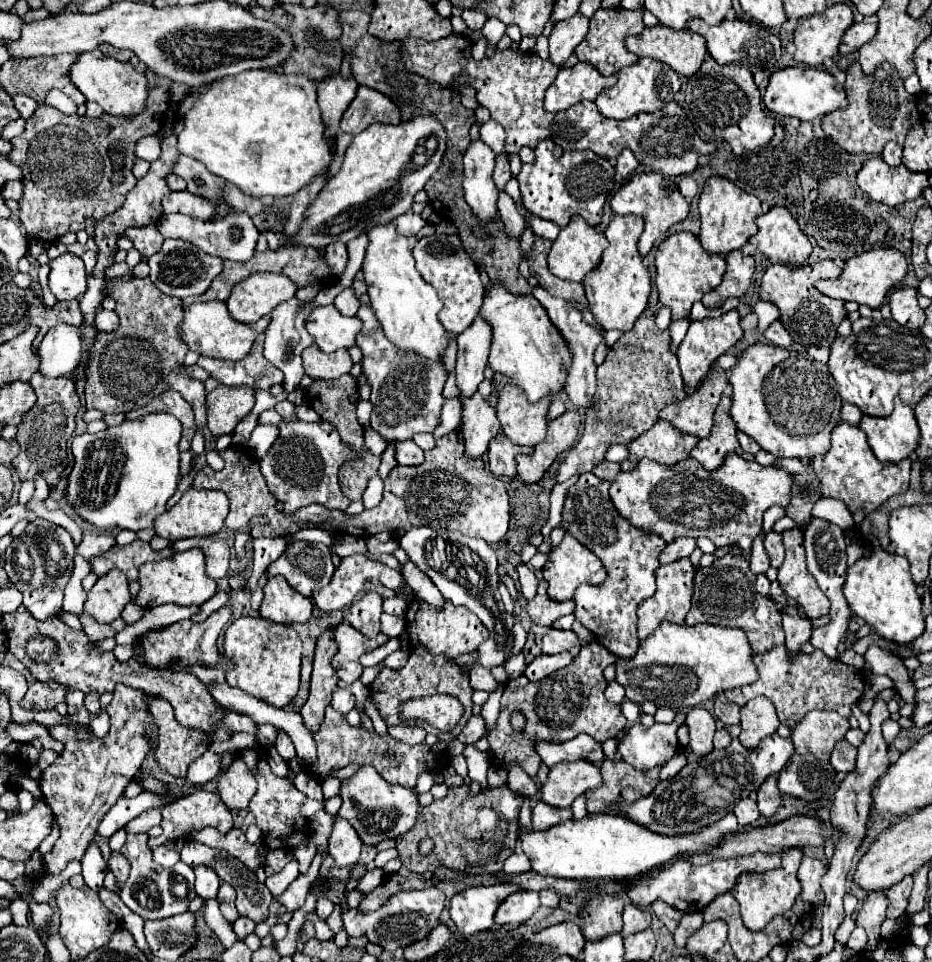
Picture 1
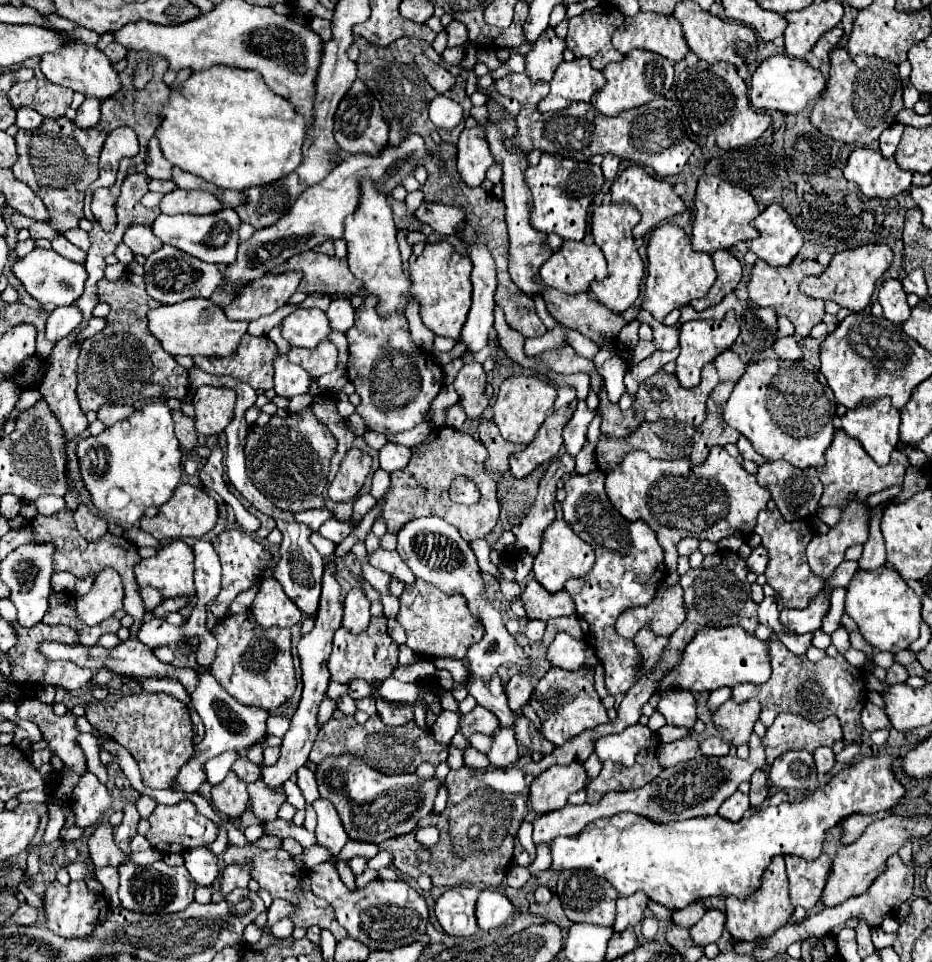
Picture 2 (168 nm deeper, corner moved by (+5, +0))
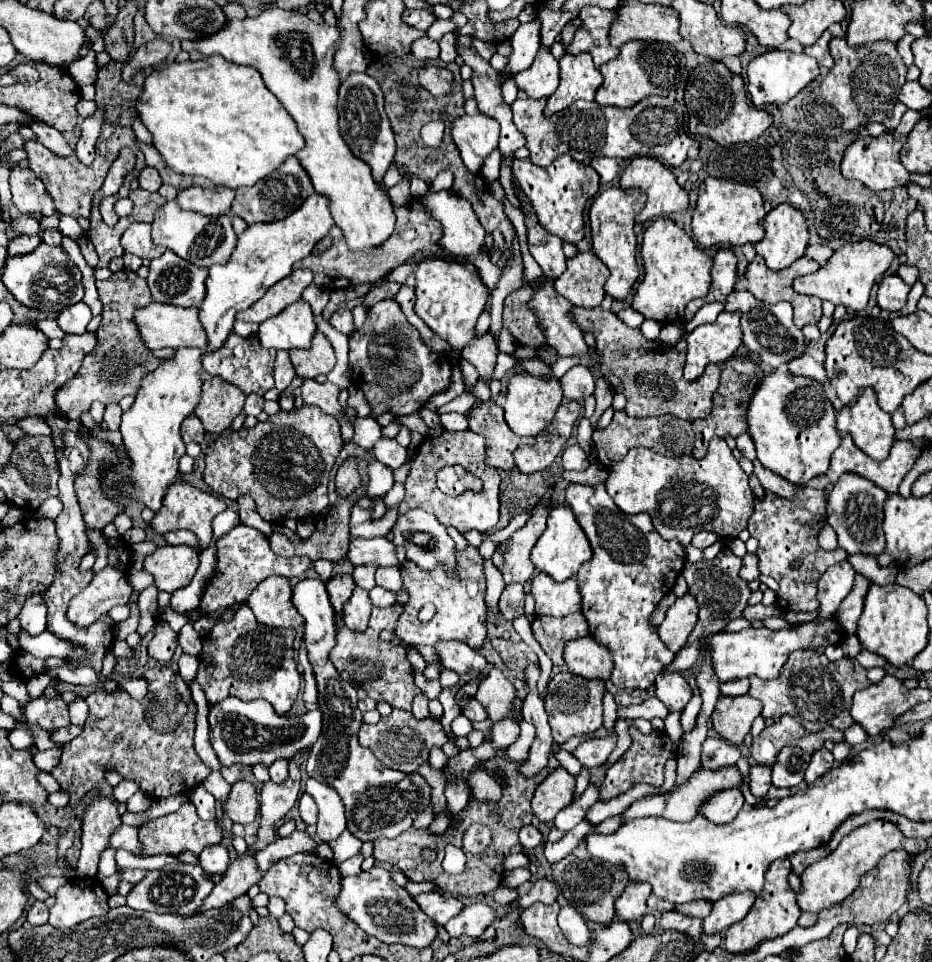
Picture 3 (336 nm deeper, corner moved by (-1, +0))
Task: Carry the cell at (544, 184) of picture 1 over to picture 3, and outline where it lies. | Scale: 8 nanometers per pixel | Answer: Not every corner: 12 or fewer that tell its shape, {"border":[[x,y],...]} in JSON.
{"border":[[570,154],[538,168],[512,162],[540,224],[564,242],[584,238],[594,168]]}

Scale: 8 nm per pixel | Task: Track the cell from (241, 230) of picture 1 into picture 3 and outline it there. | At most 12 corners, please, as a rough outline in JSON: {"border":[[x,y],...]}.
{"border":[[158,210],[152,242],[194,266],[226,262],[236,246],[228,216]]}

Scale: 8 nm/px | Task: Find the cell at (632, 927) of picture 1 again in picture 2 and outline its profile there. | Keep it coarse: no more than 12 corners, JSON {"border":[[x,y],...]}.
{"border":[[644,892],[618,898],[614,932],[642,922]]}

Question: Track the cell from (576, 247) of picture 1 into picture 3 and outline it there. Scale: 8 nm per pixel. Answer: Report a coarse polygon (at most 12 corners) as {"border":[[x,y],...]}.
{"border":[[578,252],[554,290],[572,306],[598,308],[610,270]]}

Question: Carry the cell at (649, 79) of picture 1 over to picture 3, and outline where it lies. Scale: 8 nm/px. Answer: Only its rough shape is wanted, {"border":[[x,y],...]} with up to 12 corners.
{"border":[[632,40],[600,66],[596,102],[628,108],[676,94],[684,54]]}

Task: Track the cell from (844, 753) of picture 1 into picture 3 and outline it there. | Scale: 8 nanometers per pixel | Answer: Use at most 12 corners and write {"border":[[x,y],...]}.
{"border":[[826,746],[812,754],[804,782],[812,784],[834,764]]}

